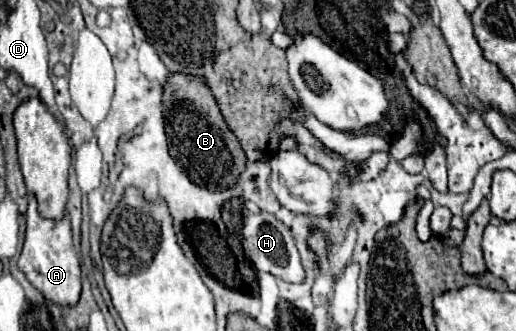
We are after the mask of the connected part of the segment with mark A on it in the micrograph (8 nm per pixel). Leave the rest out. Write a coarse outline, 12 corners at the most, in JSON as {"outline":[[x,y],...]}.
{"outline":[[28,196],[18,268],[58,306],[82,292],[70,218],[50,222]]}

